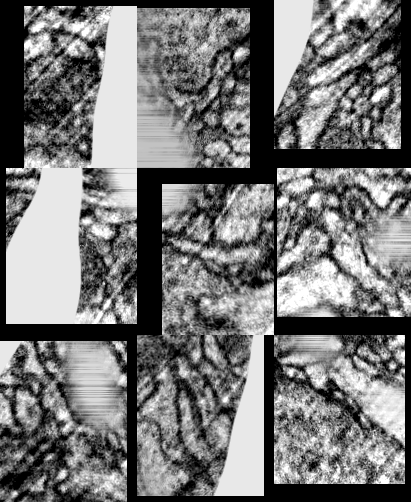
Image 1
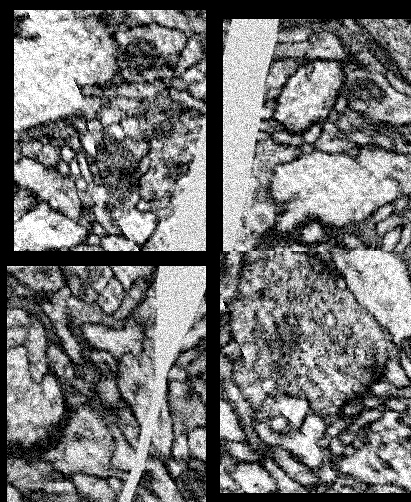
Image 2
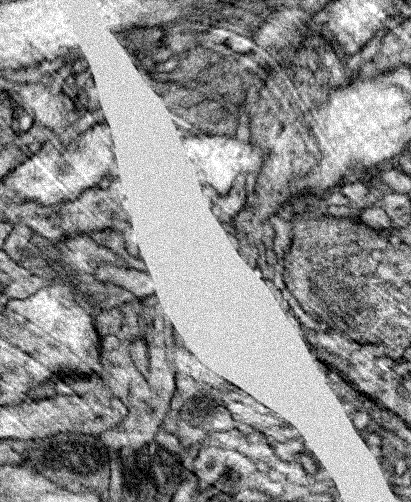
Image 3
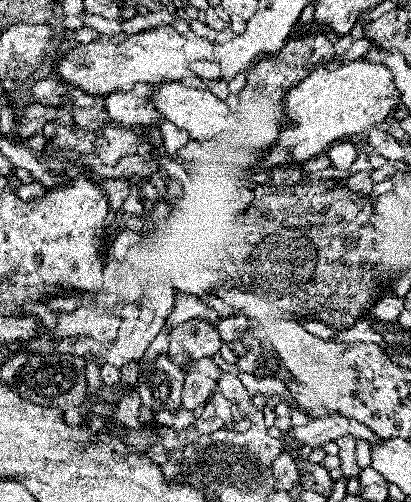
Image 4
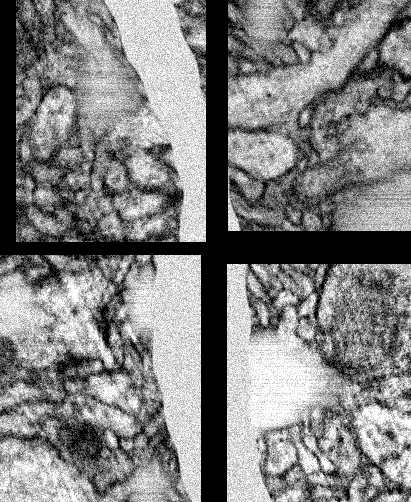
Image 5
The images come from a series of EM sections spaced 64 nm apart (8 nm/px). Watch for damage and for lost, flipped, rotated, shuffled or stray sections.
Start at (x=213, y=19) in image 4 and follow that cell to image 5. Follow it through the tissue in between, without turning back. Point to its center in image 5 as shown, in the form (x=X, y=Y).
(x=287, y=56)

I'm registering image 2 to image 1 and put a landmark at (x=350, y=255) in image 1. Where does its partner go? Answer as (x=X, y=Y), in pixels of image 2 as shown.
(x=67, y=200)

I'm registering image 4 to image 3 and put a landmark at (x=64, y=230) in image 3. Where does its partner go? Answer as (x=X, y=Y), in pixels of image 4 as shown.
(x=107, y=120)

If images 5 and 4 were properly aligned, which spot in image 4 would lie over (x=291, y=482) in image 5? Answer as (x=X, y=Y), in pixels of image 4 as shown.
(x=213, y=409)

